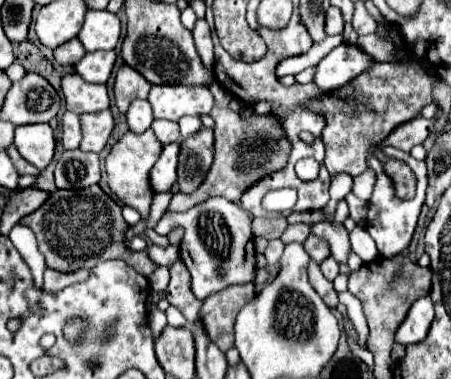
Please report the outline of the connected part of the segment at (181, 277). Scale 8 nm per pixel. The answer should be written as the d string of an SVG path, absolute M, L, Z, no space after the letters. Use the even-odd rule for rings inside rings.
M176 261L170 267L170 283L168 283L164 295L170 301L170 305L178 307L190 323L194 323L198 319L202 301L196 299L194 293L190 291L190 273L182 261Z

